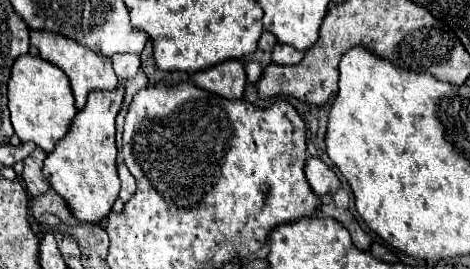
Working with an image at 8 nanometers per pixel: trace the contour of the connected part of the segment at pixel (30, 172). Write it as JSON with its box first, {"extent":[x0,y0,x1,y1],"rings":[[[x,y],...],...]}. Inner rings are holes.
{"extent":[22,148,50,196],"rings":[[[36,148],[30,156],[24,158],[24,172],[22,172],[22,180],[26,184],[26,190],[32,196],[40,196],[40,192],[50,190],[48,180],[44,180],[42,174],[42,162],[46,158],[46,152],[42,148]]]}

